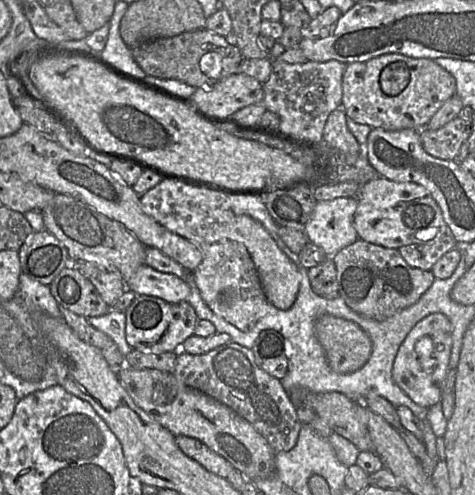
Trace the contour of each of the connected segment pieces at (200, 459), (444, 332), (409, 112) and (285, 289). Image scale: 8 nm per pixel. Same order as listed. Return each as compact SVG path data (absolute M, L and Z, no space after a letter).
M176 436L176 444L185 455L220 477L227 478L235 470L226 459L195 438Z
M432 313L410 330L395 356L392 377L396 385L417 405L431 408L441 399L452 349L452 327L442 313Z
M388 53L364 62L346 64L342 77L342 105L346 115L360 124L384 130L423 129L434 113L455 95L455 78L430 58Z
M238 215L235 225L249 252L269 303L280 310L289 310L296 301L301 282L297 265L277 246L265 227L248 215Z

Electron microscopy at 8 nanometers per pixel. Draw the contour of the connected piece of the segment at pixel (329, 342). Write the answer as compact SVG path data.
M322 314L316 319L314 330L333 371L349 374L359 370L368 361L372 342L356 323Z

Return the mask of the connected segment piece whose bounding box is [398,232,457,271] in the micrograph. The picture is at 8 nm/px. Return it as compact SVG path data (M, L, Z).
M449 232L440 236L436 241L405 245L398 248L398 251L411 267L431 271L433 265L456 245L457 242Z

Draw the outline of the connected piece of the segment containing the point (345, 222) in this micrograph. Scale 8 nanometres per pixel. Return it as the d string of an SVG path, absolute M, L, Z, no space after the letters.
M356 196L318 202L304 230L309 241L322 248L328 256L333 256L344 247L354 243L358 240L353 222L357 205Z

